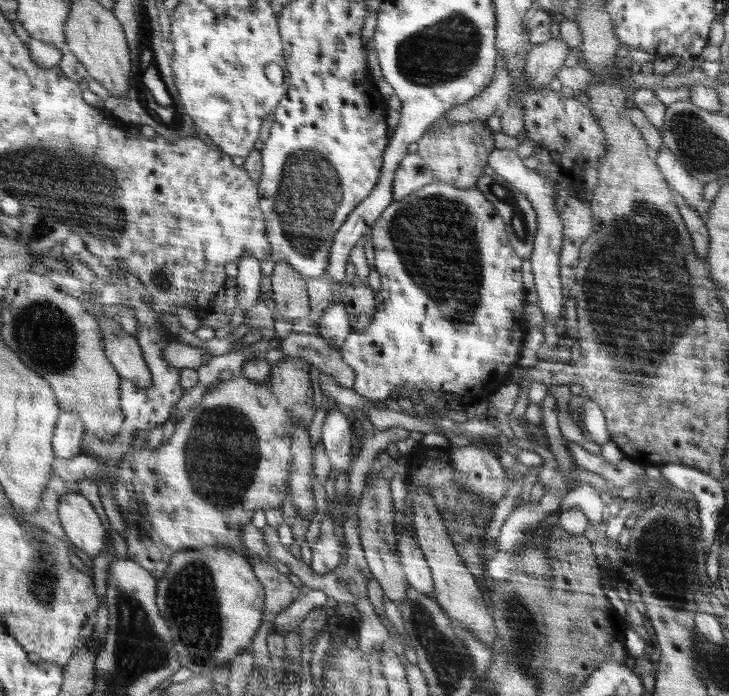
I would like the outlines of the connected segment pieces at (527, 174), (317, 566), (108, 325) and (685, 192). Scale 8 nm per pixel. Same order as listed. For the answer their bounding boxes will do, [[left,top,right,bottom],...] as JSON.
[[489,149,567,328],[308,536,347,574],[102,317,152,387],[655,145,710,216]]

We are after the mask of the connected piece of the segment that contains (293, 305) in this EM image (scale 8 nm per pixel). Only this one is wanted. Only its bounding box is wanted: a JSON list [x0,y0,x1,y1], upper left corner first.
[271,261,311,323]

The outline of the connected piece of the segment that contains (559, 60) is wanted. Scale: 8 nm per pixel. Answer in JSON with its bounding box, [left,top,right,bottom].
[525,38,571,90]

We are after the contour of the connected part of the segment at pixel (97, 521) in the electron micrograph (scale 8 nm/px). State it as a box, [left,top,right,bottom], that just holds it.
[58,492,108,557]

